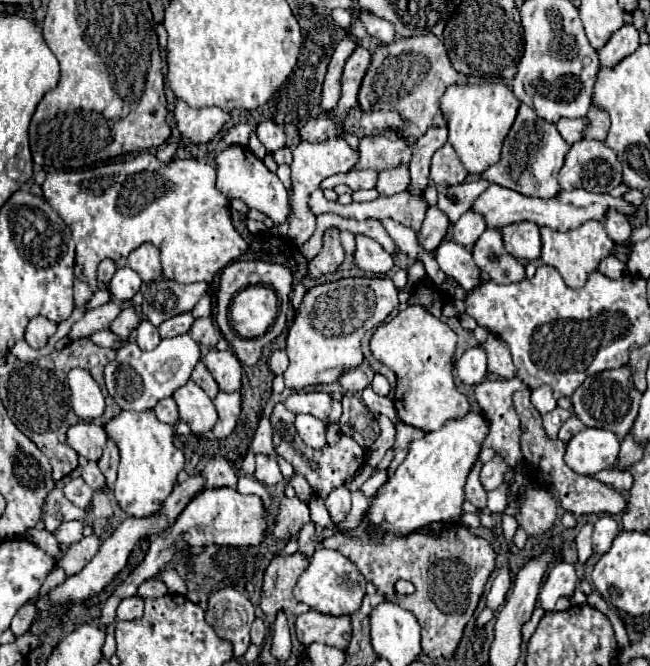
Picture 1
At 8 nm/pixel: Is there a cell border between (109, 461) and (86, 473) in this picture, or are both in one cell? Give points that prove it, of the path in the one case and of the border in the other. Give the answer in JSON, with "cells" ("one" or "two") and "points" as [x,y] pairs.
{"cells":"two","points":[[98,461],[98,467],[101,469],[101,472],[104,474],[105,477],[104,489]]}

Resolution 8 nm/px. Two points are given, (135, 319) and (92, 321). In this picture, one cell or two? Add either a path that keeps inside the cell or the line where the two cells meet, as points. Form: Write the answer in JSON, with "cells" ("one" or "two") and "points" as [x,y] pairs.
{"cells":"two","points":[[110,329],[111,324],[115,321],[115,318],[117,318],[117,316],[121,313],[122,306]]}

